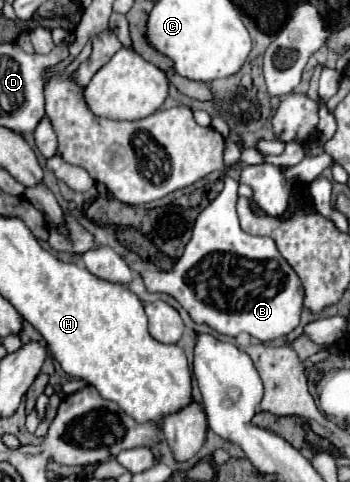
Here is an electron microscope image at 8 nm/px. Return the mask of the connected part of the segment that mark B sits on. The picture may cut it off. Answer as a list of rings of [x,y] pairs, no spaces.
[[[227,176],[225,178],[225,188],[221,194],[197,216],[195,228],[193,228],[193,238],[189,240],[183,256],[179,262],[173,266],[169,272],[155,272],[147,270],[143,260],[131,252],[123,252],[123,258],[129,262],[131,270],[139,272],[145,280],[145,286],[149,292],[165,292],[173,296],[197,324],[207,324],[219,334],[225,336],[237,336],[241,332],[249,332],[251,336],[259,338],[261,342],[269,342],[281,336],[287,336],[299,326],[301,310],[303,310],[303,284],[295,270],[287,264],[287,260],[279,254],[275,242],[267,236],[251,236],[241,230],[239,218],[237,218],[237,182]]]

